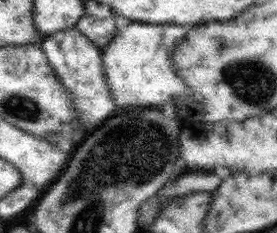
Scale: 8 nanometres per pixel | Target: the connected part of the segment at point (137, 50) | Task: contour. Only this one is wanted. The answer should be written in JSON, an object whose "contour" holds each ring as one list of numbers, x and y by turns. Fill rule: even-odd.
{"contour":[[131,21,126,27,117,29,112,41,101,50,101,57,106,81,118,109,142,106,162,111,166,109,168,113,174,99,185,99,191,95,191,89,173,69,171,60,175,45,186,37,188,30,187,26,140,21]]}

